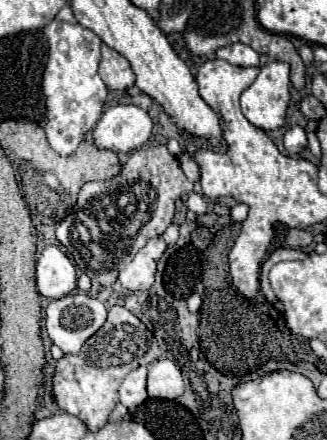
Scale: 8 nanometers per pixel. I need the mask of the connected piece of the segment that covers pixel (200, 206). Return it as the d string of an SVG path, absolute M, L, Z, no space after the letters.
M191 192L191 194L187 196L187 208L189 208L191 212L195 212L195 214L205 214L205 210L207 210L207 202L205 202L203 196Z

